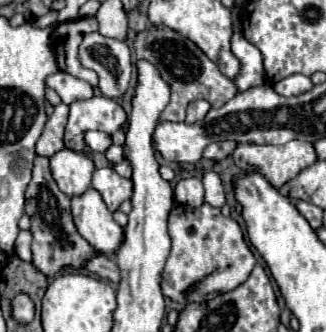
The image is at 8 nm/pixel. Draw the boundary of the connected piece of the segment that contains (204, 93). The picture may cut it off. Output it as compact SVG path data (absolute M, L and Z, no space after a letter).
M155 27L155 29L137 33L133 39L133 51L137 61L149 61L151 65L155 65L159 75L171 87L171 101L165 107L165 111L159 115L159 121L183 121L185 109L191 101L205 99L211 103L211 107L219 109L231 97L237 95L233 81L221 75L217 63L213 63L195 43L189 43L189 39L185 39L183 35L177 35L177 31L169 27Z

